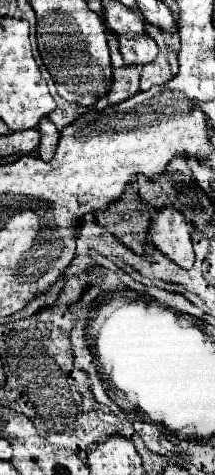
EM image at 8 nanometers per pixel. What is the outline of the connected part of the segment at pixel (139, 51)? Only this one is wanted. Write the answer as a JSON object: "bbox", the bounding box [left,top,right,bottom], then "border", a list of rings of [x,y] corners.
{"bbox":[118,36,158,64],"border":[[[118,36],[120,54],[124,58],[124,64],[148,64],[158,54],[158,44],[150,36]]]}

